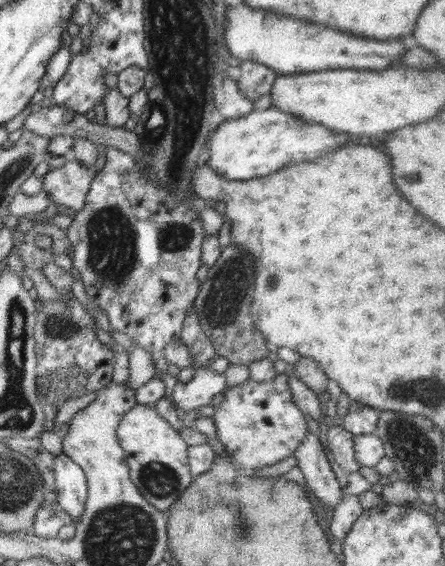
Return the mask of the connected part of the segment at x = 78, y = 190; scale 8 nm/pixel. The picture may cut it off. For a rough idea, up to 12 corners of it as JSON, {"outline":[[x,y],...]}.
{"outline":[[77,159],[44,175],[53,203],[80,211],[99,165]]}

